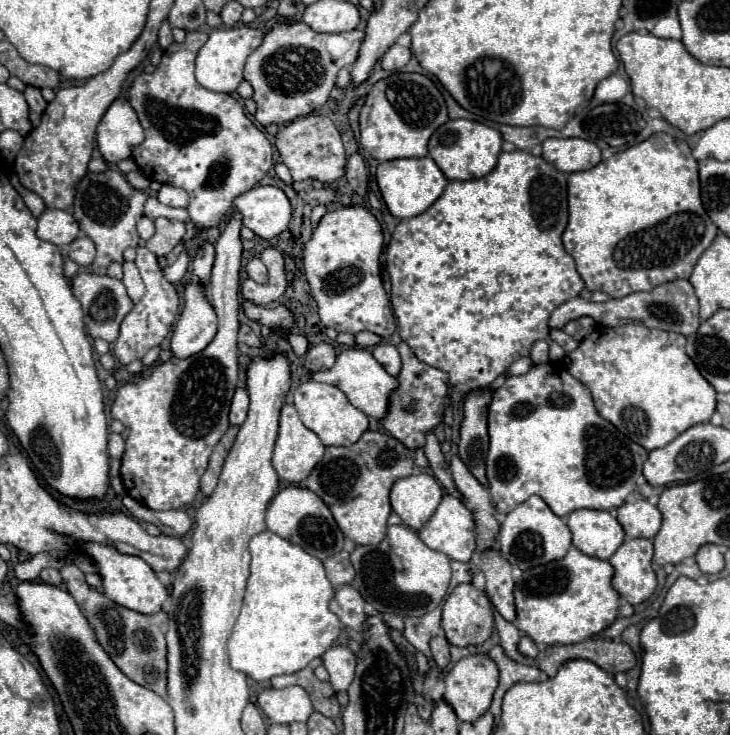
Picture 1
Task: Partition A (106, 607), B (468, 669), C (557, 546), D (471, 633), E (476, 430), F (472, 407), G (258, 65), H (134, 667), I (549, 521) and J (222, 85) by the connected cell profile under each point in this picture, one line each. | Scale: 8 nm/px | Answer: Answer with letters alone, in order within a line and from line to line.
A H
B
C I
D
E F
G
J

